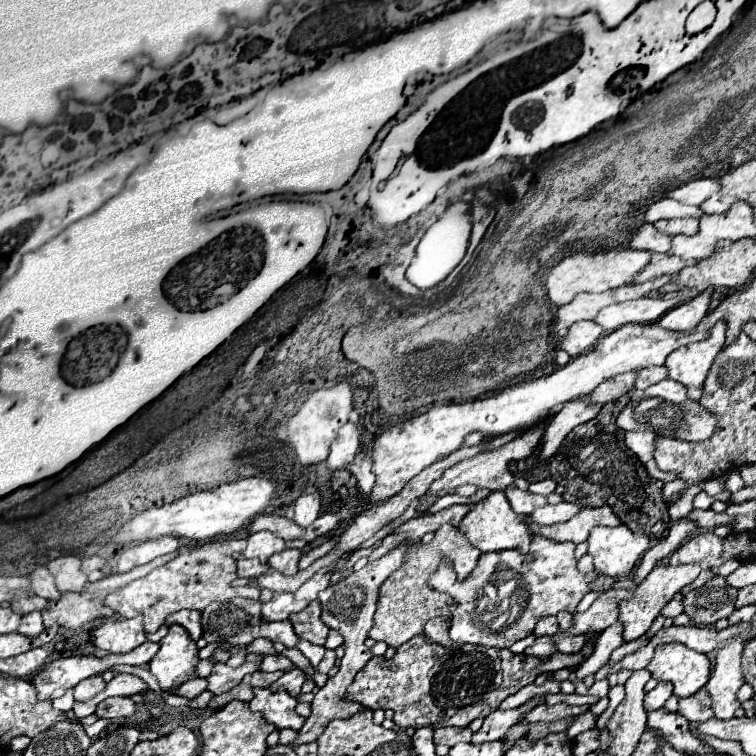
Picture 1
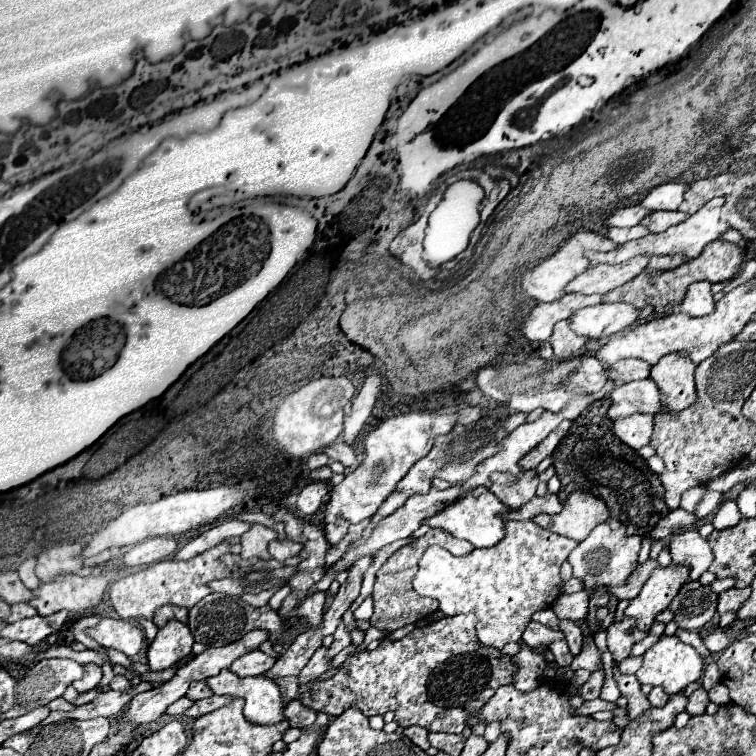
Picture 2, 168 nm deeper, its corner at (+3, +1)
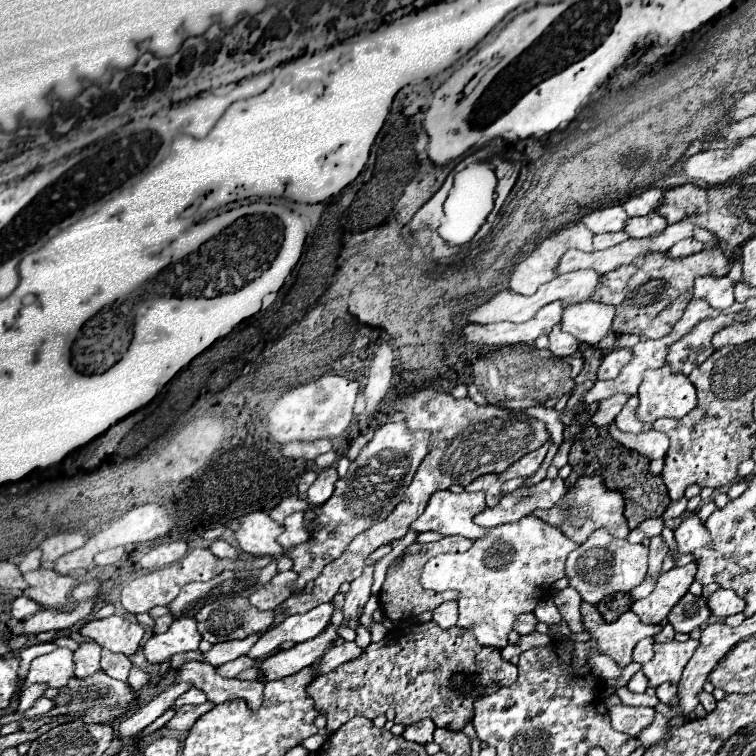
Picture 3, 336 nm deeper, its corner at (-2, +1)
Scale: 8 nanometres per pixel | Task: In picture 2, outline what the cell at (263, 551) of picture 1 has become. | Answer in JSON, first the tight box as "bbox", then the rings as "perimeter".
{"bbox":[241,525,277,559],"perimeter":[[[253,525],[247,533],[241,535],[241,557],[249,559],[249,557],[259,557],[259,559],[269,559],[267,553],[267,545],[269,541],[273,541],[277,535],[273,529],[263,527],[263,525]]]}

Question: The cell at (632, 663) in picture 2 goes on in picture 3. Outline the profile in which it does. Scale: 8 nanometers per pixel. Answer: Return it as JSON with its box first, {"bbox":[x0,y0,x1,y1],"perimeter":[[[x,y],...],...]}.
{"bbox":[634,639,654,663],"perimeter":[[[642,639],[636,647],[634,647],[634,661],[636,663],[646,663],[652,659],[652,645],[654,645],[654,639]]]}

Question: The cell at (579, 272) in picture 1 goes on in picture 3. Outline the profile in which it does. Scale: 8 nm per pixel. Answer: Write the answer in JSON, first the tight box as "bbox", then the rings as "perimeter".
{"bbox":[510,225,592,295],"perimeter":[[[568,225],[546,237],[526,259],[522,259],[510,273],[510,291],[520,295],[534,295],[536,289],[554,279],[554,267],[570,247],[590,247],[592,233],[582,225]]]}

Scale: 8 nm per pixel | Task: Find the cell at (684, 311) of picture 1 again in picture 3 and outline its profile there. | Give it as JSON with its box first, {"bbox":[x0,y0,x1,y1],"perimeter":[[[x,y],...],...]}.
{"bbox":[694,275,734,309],"perimeter":[[[724,275],[724,277],[698,277],[696,279],[696,289],[694,289],[694,297],[700,299],[708,299],[708,303],[716,309],[726,309],[734,303],[734,281]]]}

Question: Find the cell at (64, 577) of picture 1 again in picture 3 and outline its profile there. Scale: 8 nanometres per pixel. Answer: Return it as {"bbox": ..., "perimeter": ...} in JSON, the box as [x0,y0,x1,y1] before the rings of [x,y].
{"bbox":[40,531,86,561],"perimeter":[[[78,531],[74,533],[56,533],[48,539],[44,539],[40,543],[40,549],[42,549],[42,561],[56,561],[60,555],[72,551],[72,549],[78,549],[86,543],[86,537]]]}

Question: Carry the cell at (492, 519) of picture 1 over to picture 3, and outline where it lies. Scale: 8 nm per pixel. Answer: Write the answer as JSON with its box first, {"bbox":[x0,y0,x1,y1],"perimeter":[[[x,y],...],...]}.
{"bbox":[412,491,486,539],"perimeter":[[[436,491],[430,497],[424,513],[412,523],[412,531],[438,531],[442,535],[462,535],[468,539],[480,539],[486,529],[478,527],[472,519],[476,513],[486,509],[484,493],[462,491],[458,495],[450,491]]]}

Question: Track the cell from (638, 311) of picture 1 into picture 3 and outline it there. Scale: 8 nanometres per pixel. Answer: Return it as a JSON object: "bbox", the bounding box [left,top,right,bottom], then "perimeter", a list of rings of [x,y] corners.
{"bbox":[562,301,614,345],"perimeter":[[[582,301],[578,305],[568,305],[562,311],[562,329],[574,335],[578,341],[596,345],[602,337],[610,335],[610,325],[614,319],[614,307],[596,303],[596,301]]]}

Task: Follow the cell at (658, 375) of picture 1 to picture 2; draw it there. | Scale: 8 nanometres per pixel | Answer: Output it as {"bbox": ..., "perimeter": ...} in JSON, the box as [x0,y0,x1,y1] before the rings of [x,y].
{"bbox":[607,359,651,383],"perimeter":[[[623,359],[623,361],[615,363],[615,367],[609,367],[607,373],[613,381],[629,383],[629,381],[637,381],[637,379],[647,379],[651,373],[651,365],[645,361],[639,361],[639,359]]]}

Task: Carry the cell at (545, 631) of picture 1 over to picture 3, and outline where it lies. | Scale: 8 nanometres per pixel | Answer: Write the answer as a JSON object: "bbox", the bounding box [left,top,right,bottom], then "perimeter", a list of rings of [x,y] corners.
{"bbox":[534,599,562,625],"perimeter":[[[542,599],[542,603],[538,603],[538,607],[536,607],[534,615],[536,615],[536,619],[538,619],[538,621],[542,621],[542,623],[546,623],[546,625],[558,623],[558,621],[562,619],[552,599]]]}

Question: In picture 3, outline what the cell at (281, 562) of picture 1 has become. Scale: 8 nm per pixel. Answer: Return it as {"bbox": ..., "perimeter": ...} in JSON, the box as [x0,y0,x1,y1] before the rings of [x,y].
{"bbox":[278,513,310,551],"perimeter":[[[292,513],[284,521],[284,533],[278,537],[278,543],[284,547],[284,551],[288,551],[298,543],[308,541],[308,537],[310,533],[304,525],[304,513]]]}

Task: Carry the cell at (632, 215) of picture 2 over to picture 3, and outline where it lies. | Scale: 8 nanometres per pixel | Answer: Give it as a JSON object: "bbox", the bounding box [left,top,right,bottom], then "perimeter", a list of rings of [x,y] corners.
{"bbox":[580,205,628,233],"perimeter":[[[620,205],[616,207],[602,207],[586,213],[580,221],[592,231],[592,233],[606,233],[606,231],[622,231],[624,221],[628,215],[624,215],[624,209]]]}

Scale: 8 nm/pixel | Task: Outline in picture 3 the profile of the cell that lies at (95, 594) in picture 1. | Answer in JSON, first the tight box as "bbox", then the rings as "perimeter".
{"bbox":[24,569,78,609],"perimeter":[[[34,569],[24,573],[24,581],[32,589],[32,599],[46,609],[68,609],[72,607],[72,587],[78,585],[76,579],[58,575],[52,569]]]}

